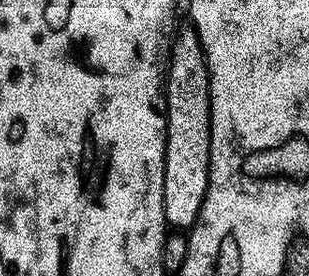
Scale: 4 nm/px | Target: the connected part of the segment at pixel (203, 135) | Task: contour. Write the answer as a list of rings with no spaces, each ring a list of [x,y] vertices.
[[[191,26],[181,27],[173,39],[172,54],[166,69],[164,107],[168,113],[164,209],[169,229],[191,230],[198,222],[210,186],[212,145],[212,79],[204,47]]]

